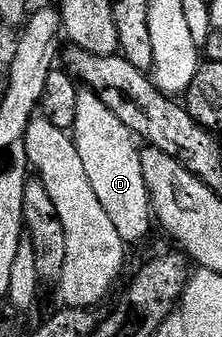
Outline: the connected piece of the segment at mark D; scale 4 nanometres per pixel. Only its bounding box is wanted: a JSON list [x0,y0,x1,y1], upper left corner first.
[72,90,152,246]

